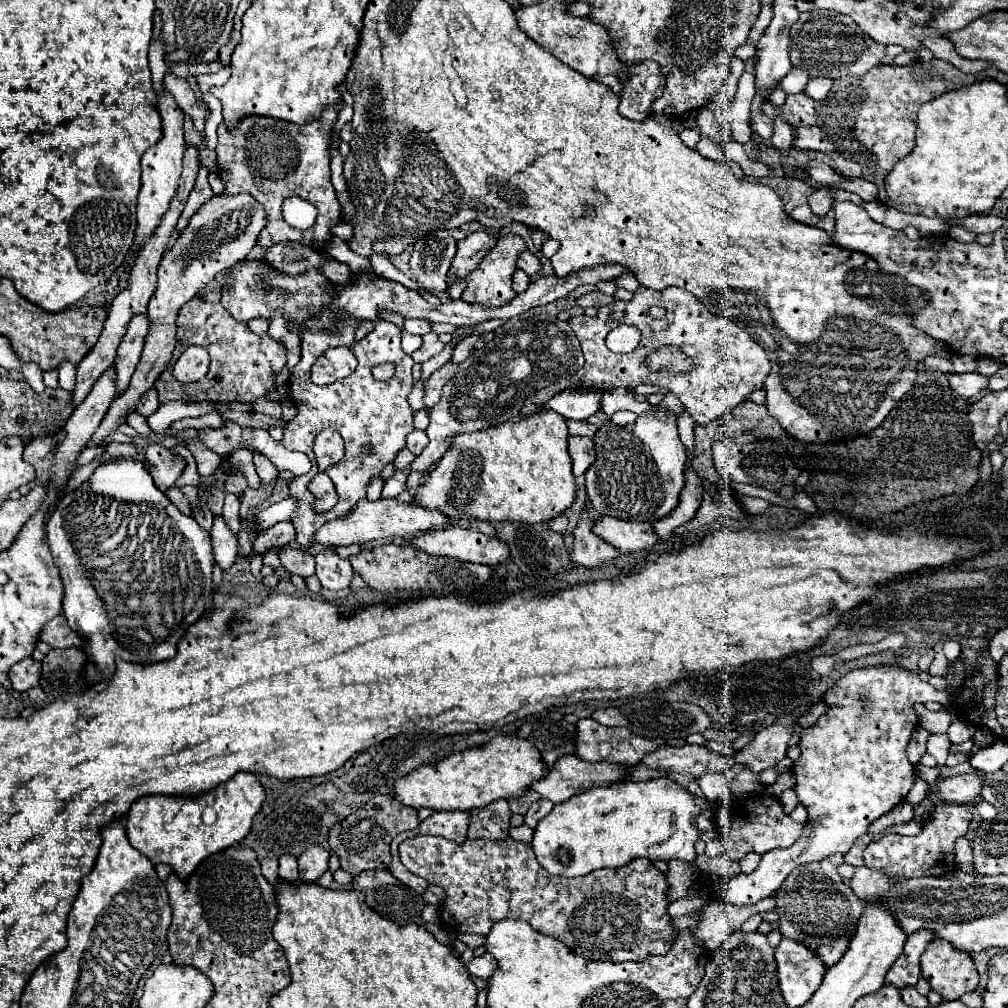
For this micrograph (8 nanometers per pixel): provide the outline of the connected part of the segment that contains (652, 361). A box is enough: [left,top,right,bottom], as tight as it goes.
[646,347,694,371]

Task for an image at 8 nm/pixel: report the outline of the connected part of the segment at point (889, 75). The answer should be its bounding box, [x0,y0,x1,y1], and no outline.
[762,59,974,185]

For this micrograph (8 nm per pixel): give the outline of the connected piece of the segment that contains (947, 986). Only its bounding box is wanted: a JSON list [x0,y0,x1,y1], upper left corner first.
[920,939,980,1001]

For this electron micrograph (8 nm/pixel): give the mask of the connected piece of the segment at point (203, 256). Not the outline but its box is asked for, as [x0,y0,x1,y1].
[92,193,268,441]

